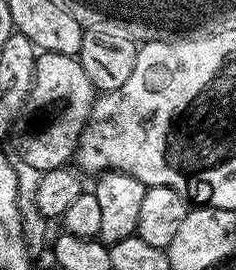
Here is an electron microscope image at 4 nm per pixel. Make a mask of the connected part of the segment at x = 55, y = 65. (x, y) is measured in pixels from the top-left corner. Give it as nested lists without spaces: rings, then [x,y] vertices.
[[[41,52],[37,57],[37,70],[33,79],[33,88],[29,91],[27,120],[29,116],[29,133],[25,136],[25,154],[23,160],[35,166],[39,172],[50,172],[64,168],[74,159],[75,149],[85,132],[93,115],[95,89],[87,70],[83,70],[77,56]]]

